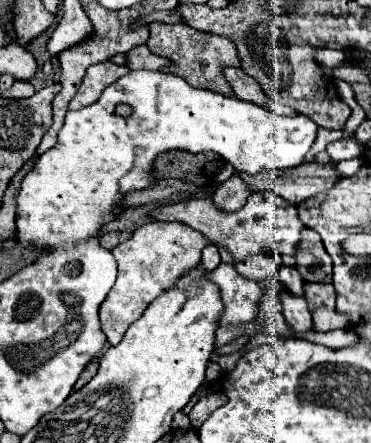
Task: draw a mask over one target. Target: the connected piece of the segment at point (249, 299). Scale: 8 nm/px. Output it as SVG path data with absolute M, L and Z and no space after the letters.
M221 263L215 271L211 271L211 275L207 275L207 279L221 287L225 313L219 325L243 323L257 317L257 303L263 297L263 289L259 289L259 283L243 279L243 275L239 275L235 267L227 263Z

